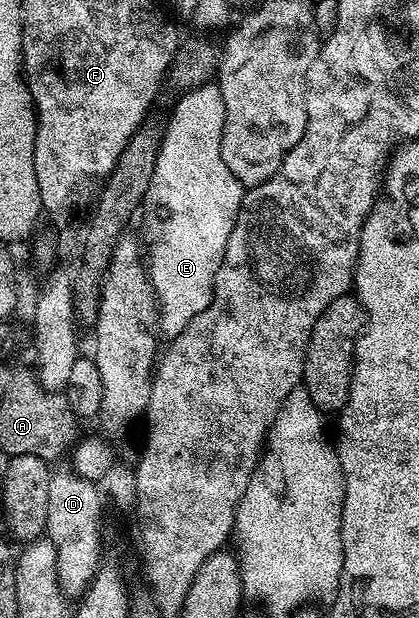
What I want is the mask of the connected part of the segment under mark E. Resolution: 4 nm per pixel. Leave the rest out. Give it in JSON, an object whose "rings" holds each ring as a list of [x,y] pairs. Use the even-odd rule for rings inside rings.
{"rings":[[[209,82],[203,87],[182,92],[178,99],[179,111],[173,112],[167,119],[167,132],[157,153],[153,181],[149,181],[141,208],[141,243],[145,248],[151,287],[157,296],[157,327],[167,337],[181,334],[191,318],[210,305],[217,269],[225,257],[229,233],[233,233],[235,224],[231,220],[231,203],[243,203],[245,194],[243,184],[233,177],[233,173],[229,173],[229,165],[221,161],[221,133],[225,129],[225,101],[221,97],[221,89],[214,82]]]}

